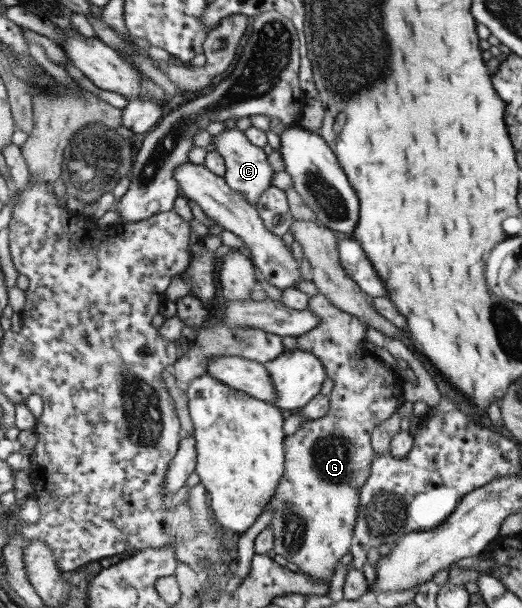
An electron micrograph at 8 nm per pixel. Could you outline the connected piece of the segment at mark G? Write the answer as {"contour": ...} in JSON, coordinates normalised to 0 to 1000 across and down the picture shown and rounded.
{"contour":[[[615,480],[596,488],[588,508],[615,521],[615,533],[588,549],[569,554],[569,572],[598,579],[619,594],[628,620],[642,627],[642,640],[632,648],[632,676],[621,686],[579,696],[565,712],[546,722],[550,766],[542,793],[534,796],[529,816],[513,824],[513,834],[506,839],[525,844],[513,868],[525,877],[525,908],[531,918],[561,924],[580,942],[632,959],[642,934],[653,931],[649,921],[672,906],[688,849],[690,806],[713,783],[713,762],[720,743],[711,734],[711,714],[726,701],[728,691],[753,684],[764,635],[757,628],[753,609],[695,571],[703,535],[695,533],[686,520],[644,505]]]}

